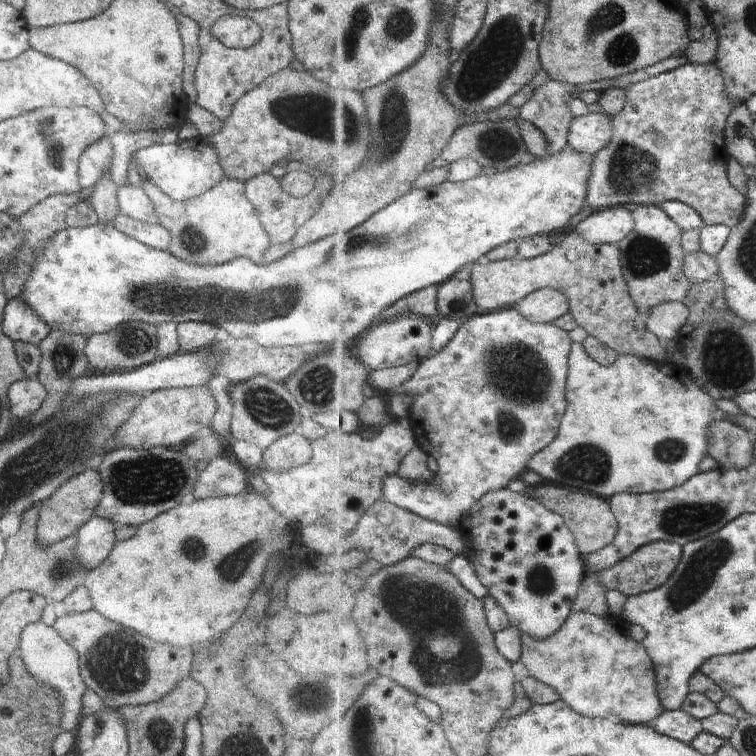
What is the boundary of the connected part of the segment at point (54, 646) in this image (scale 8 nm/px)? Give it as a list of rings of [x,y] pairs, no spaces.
[[[44,622],[30,624],[22,630],[22,640],[20,640],[20,658],[28,666],[30,674],[36,680],[42,680],[44,684],[56,688],[60,692],[62,700],[62,716],[60,716],[60,728],[63,732],[75,733],[80,718],[82,716],[82,698],[86,692],[86,686],[80,678],[78,670],[78,654],[70,652],[70,646],[62,642],[58,632],[54,628],[48,628]]]

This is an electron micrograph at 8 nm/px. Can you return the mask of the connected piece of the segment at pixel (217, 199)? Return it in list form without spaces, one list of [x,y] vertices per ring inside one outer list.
[[[141,174],[144,194],[150,198],[156,210],[158,225],[170,234],[168,252],[186,264],[216,266],[238,256],[246,256],[256,264],[264,264],[264,252],[270,248],[270,238],[264,232],[256,208],[244,194],[245,184],[232,178],[222,178],[218,186],[204,192],[194,200],[176,202],[154,185],[152,180]]]

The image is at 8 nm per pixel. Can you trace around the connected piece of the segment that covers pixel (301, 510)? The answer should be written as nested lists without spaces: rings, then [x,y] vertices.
[[[390,417],[382,425],[378,435],[365,435],[363,432],[348,433],[329,431],[324,438],[312,441],[312,459],[306,466],[294,468],[286,474],[278,474],[262,467],[255,472],[268,485],[266,502],[270,508],[278,510],[284,518],[298,526],[308,526],[308,530],[323,530],[331,536],[336,532],[356,532],[364,514],[368,513],[370,506],[384,499],[384,480],[392,474],[401,473],[401,466],[408,454],[418,446],[420,441],[416,438],[411,420]]]

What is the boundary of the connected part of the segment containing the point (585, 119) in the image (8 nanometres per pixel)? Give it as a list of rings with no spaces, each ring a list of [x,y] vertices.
[[[586,114],[572,122],[571,148],[596,156],[608,148],[615,138],[614,122],[606,114]]]

